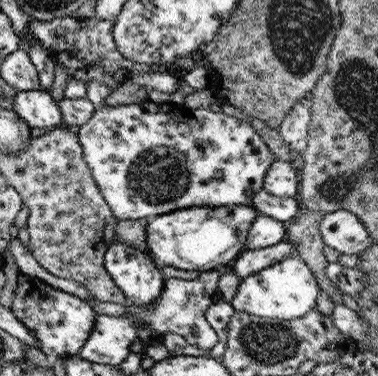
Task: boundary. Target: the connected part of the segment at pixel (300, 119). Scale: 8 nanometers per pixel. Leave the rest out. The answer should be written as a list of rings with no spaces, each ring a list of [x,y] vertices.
[[[308,92],[297,104],[291,107],[291,110],[281,121],[280,128],[276,130],[294,156],[301,154],[306,146],[307,127],[311,121],[310,101],[311,93]]]

